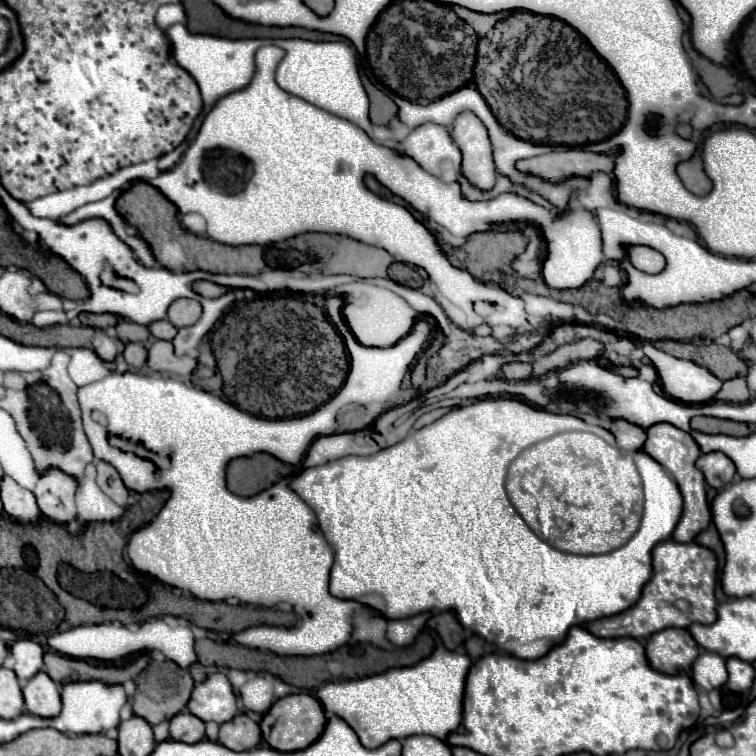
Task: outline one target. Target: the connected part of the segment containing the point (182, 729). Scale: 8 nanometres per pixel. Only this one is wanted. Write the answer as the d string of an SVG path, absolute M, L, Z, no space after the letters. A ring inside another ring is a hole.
M180 712L170 720L170 738L180 742L198 742L204 738L204 722L190 712Z

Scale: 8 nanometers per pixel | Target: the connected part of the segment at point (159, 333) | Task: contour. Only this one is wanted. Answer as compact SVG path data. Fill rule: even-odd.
M170 320L152 322L148 328L150 328L152 336L156 336L156 338L160 338L160 340L172 340L172 338L176 336L176 332L178 332L178 330L170 324Z

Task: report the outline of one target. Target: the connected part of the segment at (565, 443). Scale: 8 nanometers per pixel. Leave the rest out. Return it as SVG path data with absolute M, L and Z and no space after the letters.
M564 432L526 448L510 464L506 492L536 536L570 554L604 554L620 548L638 530L644 506L632 452L610 446L590 432Z

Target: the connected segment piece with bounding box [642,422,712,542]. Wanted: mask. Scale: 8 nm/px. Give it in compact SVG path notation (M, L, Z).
M660 422L660 424L650 426L646 430L646 434L648 434L648 440L642 446L642 450L646 454L650 454L656 462L660 462L672 474L672 478L676 480L676 484L682 492L682 498L684 498L682 520L678 522L676 530L672 532L672 538L676 542L692 542L712 522L712 512L710 512L710 506L708 506L708 500L706 500L704 474L696 468L696 460L702 456L702 450L700 450L698 442L694 442L694 438L688 432L678 430L676 426L670 426L668 422Z

